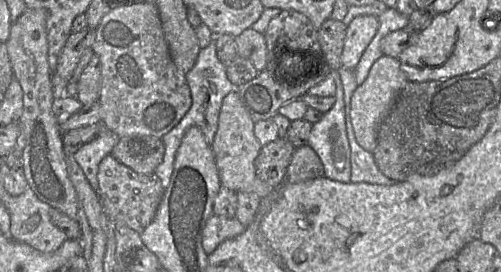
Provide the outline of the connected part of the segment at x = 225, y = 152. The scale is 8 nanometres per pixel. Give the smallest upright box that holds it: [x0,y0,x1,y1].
[211,88,275,199]

